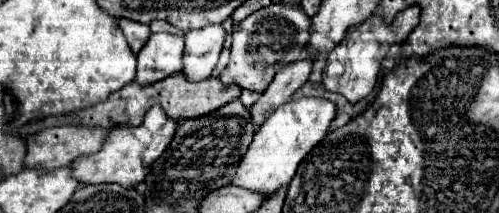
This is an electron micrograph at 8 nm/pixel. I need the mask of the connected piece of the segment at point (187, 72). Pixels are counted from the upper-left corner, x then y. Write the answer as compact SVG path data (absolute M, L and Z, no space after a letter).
M208 25L204 29L188 31L184 37L184 77L190 81L208 79L218 63L224 37L226 31L222 25Z

